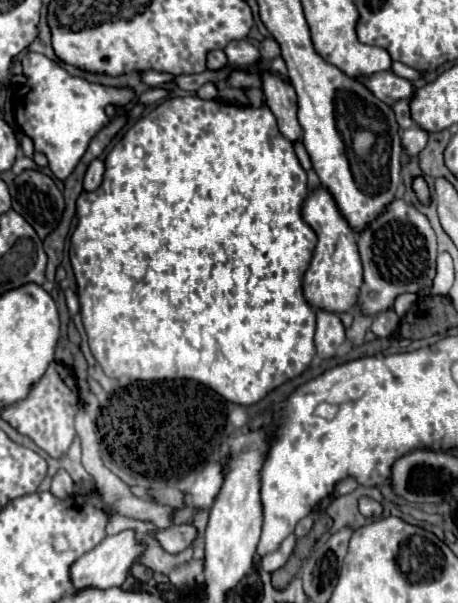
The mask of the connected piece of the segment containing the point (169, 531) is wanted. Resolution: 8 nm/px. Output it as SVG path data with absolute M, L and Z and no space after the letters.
M172 525L172 527L166 527L166 529L158 529L154 533L154 539L168 553L180 553L186 547L190 547L194 535L196 535L196 529L192 525L180 525L180 527Z

